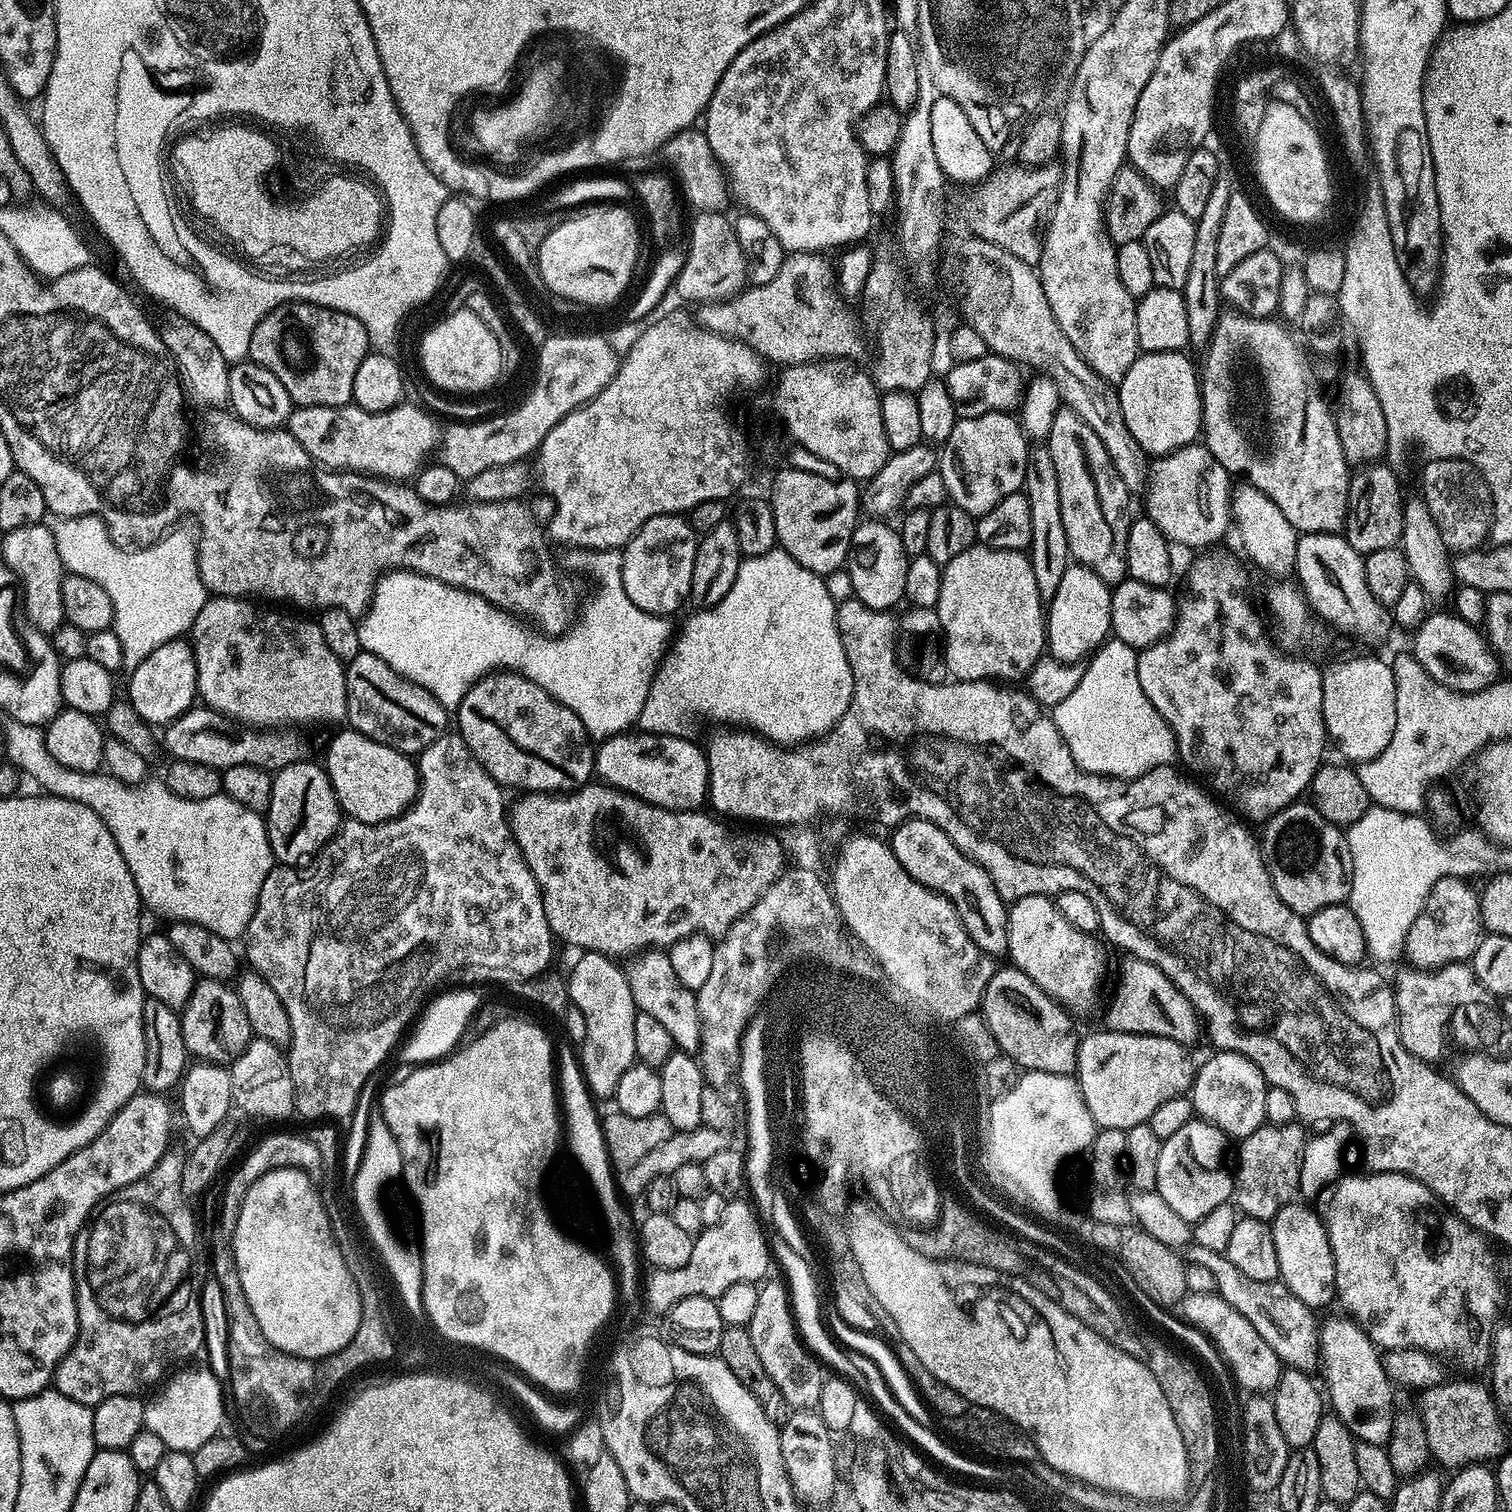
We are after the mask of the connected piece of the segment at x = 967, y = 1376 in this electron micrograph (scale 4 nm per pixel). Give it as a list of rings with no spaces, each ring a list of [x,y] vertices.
[[[870,1208],[864,1214],[858,1214],[856,1221],[851,1222],[850,1240],[846,1243],[847,1247],[852,1249],[850,1256],[857,1260],[873,1301],[880,1303],[882,1310],[887,1310],[890,1318],[894,1318],[903,1344],[914,1350],[914,1358],[918,1358],[922,1366],[926,1366],[930,1374],[938,1378],[938,1382],[946,1382],[946,1386],[958,1390],[958,1394],[962,1394],[962,1398],[966,1398],[969,1405],[989,1408],[1014,1422],[1017,1428],[1021,1428],[1032,1437],[1039,1459],[1064,1476],[1074,1477],[1093,1487],[1133,1496],[1143,1502],[1172,1500],[1168,1498],[1180,1495],[1186,1486],[1188,1487],[1188,1459],[1182,1434],[1178,1430],[1178,1422],[1174,1422],[1170,1402],[1166,1402],[1166,1394],[1162,1394],[1162,1386],[1158,1386],[1158,1378],[1154,1378],[1147,1363],[1131,1357],[1106,1338],[1099,1336],[1090,1326],[1083,1324],[1074,1314],[1065,1310],[1059,1300],[1052,1300],[1046,1294],[1042,1294],[1042,1290],[1030,1286],[1030,1282],[1022,1276],[1011,1276],[990,1266],[969,1264],[966,1260],[936,1259],[919,1253],[914,1246],[908,1244],[903,1231],[900,1233],[886,1217],[879,1216],[877,1212]]]

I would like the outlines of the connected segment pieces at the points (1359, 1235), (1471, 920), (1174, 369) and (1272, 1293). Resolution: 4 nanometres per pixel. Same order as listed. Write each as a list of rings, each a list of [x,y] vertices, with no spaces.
[[[1373,1172],[1364,1176],[1341,1175],[1331,1186],[1320,1191],[1318,1211],[1320,1219],[1326,1226],[1326,1234],[1330,1238],[1330,1246],[1334,1250],[1334,1270],[1336,1271],[1336,1300],[1345,1308],[1347,1315],[1359,1324],[1360,1329],[1371,1338],[1377,1349],[1417,1348],[1439,1358],[1445,1365],[1453,1364],[1461,1368],[1461,1373],[1476,1374],[1489,1367],[1492,1359],[1492,1329],[1497,1323],[1496,1311],[1504,1300],[1504,1288],[1500,1285],[1500,1272],[1496,1269],[1496,1256],[1492,1253],[1493,1245],[1486,1239],[1484,1233],[1472,1228],[1465,1220],[1455,1214],[1444,1214],[1441,1220],[1432,1224],[1430,1217],[1424,1213],[1424,1208],[1434,1204],[1432,1192],[1422,1186],[1414,1178],[1397,1172]]]
[[[1442,878],[1430,890],[1414,926],[1406,934],[1403,955],[1413,969],[1435,970],[1448,964],[1471,961],[1482,939],[1480,922],[1480,898],[1477,889],[1472,889],[1467,879]]]
[[[1145,352],[1137,355],[1134,366],[1118,385],[1122,418],[1134,434],[1134,442],[1149,457],[1167,456],[1193,443],[1202,432],[1201,381],[1198,368],[1179,352]]]
[[[1194,1242],[1186,1249],[1186,1260],[1188,1264],[1207,1266],[1210,1269],[1216,1283],[1215,1293],[1254,1326],[1284,1366],[1296,1368],[1299,1372],[1315,1373],[1315,1368],[1317,1370],[1322,1360],[1320,1328],[1318,1320],[1316,1324],[1317,1313],[1310,1306],[1306,1306],[1302,1298],[1295,1296],[1280,1280],[1258,1282],[1254,1278],[1246,1278],[1246,1274],[1242,1274],[1242,1270],[1238,1270],[1238,1266],[1230,1262],[1227,1254],[1218,1250],[1205,1250]]]

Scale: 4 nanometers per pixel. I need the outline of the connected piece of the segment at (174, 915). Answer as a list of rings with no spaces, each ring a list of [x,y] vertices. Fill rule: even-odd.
[[[11,718],[5,721],[7,763],[19,769],[27,779],[29,776],[40,787],[37,789],[41,793],[82,802],[82,806],[90,806],[90,810],[106,822],[106,830],[114,834],[114,842],[118,842],[118,850],[122,850],[122,858],[126,858],[126,866],[130,866],[130,874],[134,874],[134,886],[138,886],[140,903],[147,911],[149,908],[154,915],[165,916],[168,922],[206,926],[206,930],[214,930],[214,934],[233,942],[247,933],[262,882],[266,882],[266,874],[270,874],[274,867],[268,825],[261,813],[223,794],[201,800],[178,798],[178,794],[171,792],[159,779],[148,778],[138,784],[127,784],[103,771],[70,770],[70,766],[62,766],[62,762],[57,762],[50,755],[50,750],[46,750],[41,725],[23,724]]]

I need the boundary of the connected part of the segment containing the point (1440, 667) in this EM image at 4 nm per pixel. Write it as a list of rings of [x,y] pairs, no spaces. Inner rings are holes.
[[[1433,611],[1425,618],[1422,626],[1417,628],[1411,637],[1410,651],[1416,660],[1442,686],[1455,692],[1480,692],[1495,684],[1502,676],[1502,665],[1491,644],[1488,643],[1485,633],[1475,624],[1468,624],[1461,616],[1448,612]]]

